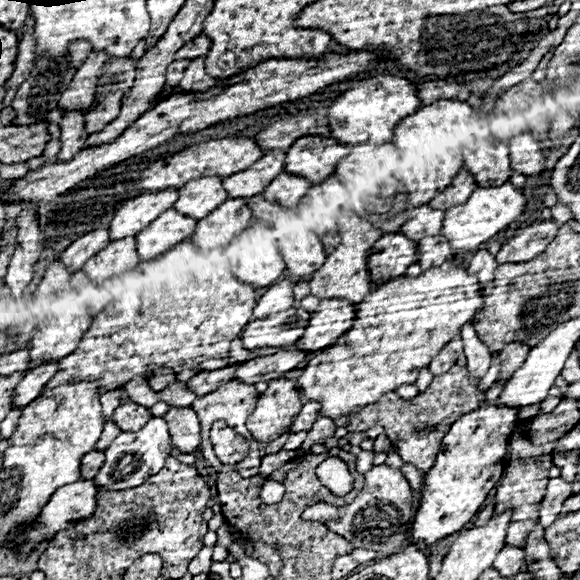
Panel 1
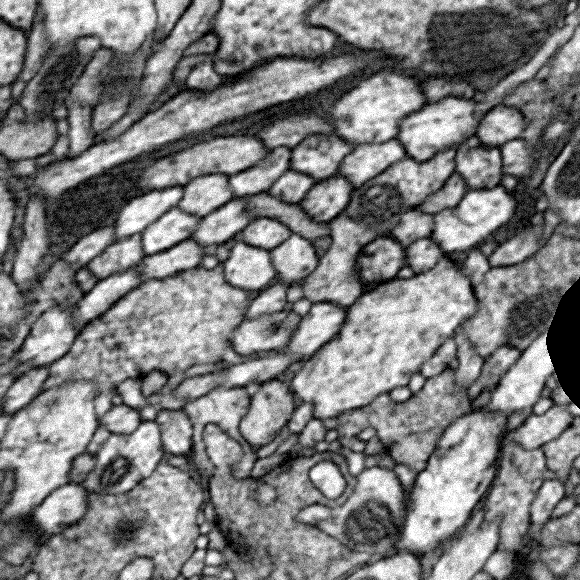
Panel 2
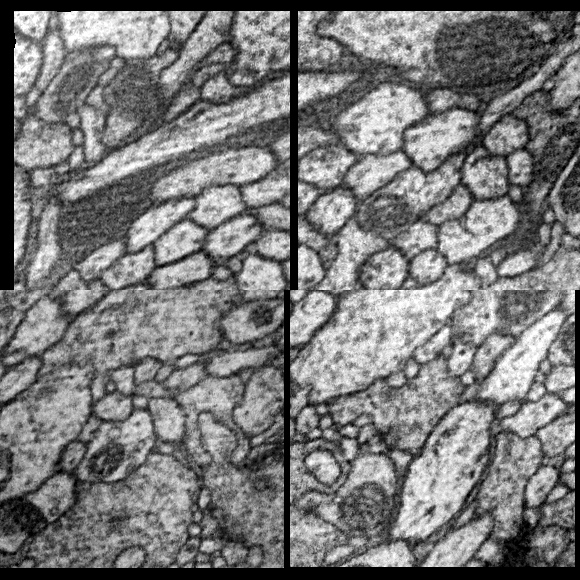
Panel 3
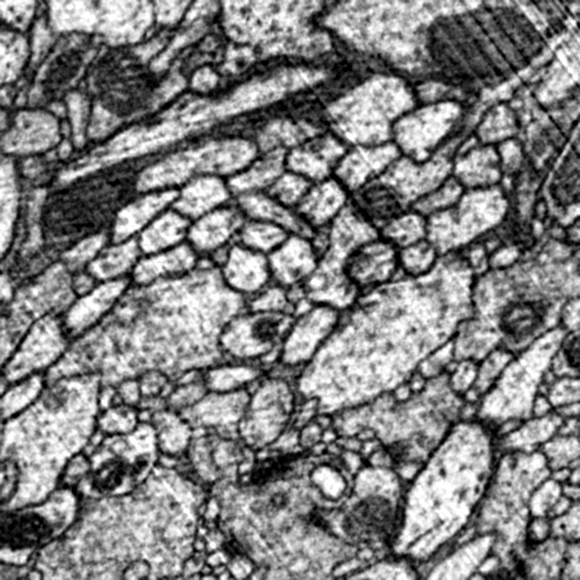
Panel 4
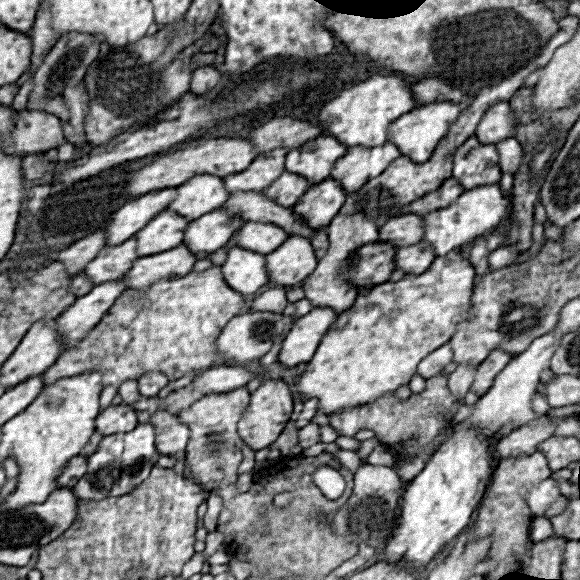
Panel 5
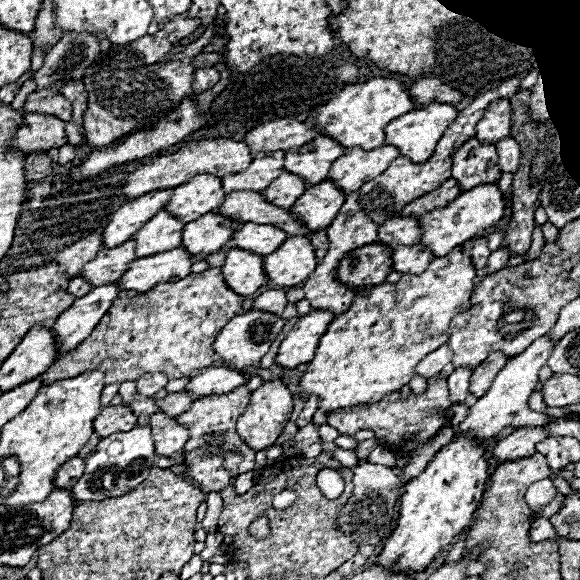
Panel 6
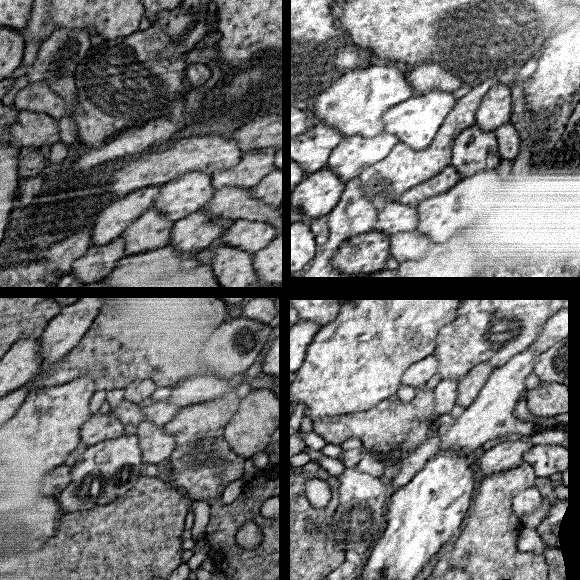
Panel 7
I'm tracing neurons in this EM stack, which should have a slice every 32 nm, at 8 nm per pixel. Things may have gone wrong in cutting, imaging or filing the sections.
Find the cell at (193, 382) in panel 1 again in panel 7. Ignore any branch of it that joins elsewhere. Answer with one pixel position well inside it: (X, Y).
(160, 412)

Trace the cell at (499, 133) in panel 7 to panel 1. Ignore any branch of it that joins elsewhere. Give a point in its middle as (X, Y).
(528, 158)

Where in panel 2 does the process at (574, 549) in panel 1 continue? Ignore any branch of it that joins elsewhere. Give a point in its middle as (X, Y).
(558, 559)

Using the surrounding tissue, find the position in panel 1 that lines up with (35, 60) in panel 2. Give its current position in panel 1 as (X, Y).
(28, 62)

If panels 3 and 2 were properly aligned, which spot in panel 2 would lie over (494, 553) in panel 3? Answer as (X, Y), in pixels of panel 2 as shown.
(499, 567)

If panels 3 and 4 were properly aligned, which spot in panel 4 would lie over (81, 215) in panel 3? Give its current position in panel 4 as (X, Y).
(67, 205)

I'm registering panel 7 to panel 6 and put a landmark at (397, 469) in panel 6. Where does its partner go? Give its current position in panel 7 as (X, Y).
(385, 478)

